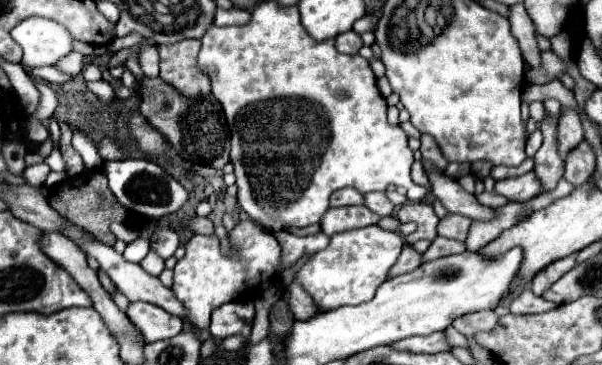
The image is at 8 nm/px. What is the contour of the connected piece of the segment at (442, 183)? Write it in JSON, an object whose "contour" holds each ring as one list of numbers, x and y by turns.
{"contour":[[439,169,429,171,427,177,431,183,431,193,443,203,443,207,449,213,459,213,459,215,465,215,469,219,481,219,481,221,493,219,493,215,495,215,493,209,479,205,475,195,461,189,461,185,453,177,445,175]]}

